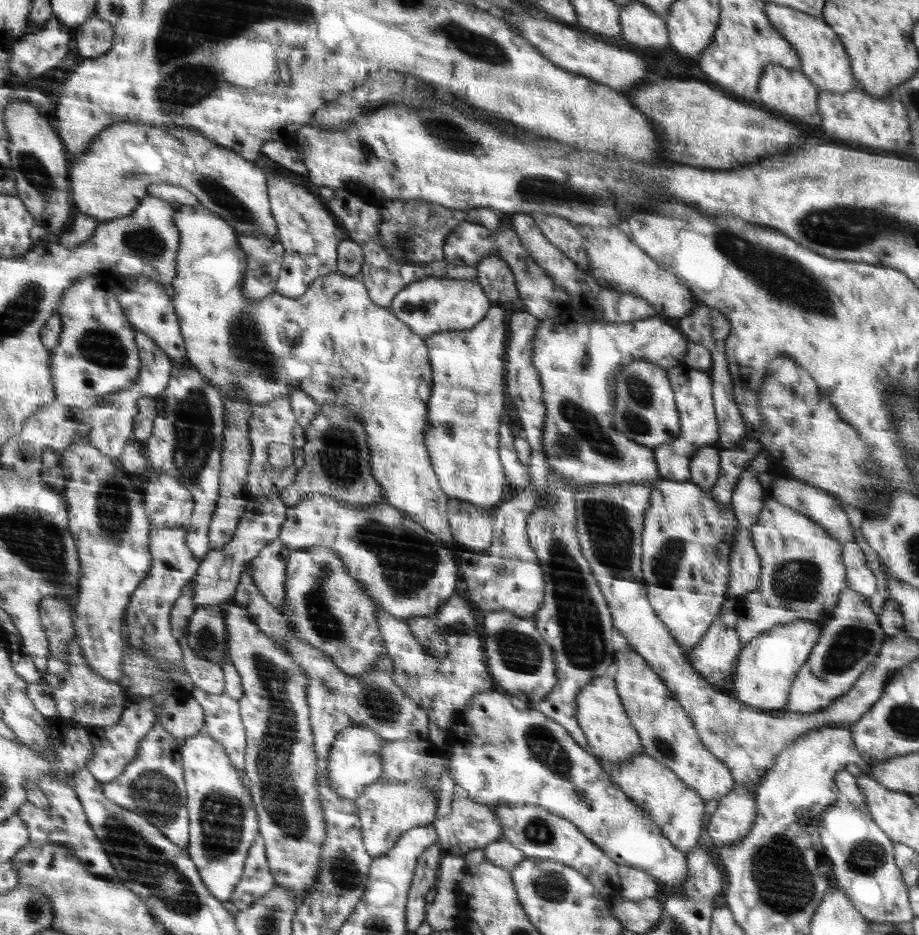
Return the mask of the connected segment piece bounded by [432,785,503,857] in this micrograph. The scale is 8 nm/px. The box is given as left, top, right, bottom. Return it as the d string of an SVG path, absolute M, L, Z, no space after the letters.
M454 785L454 796L450 808L452 812L446 817L437 817L432 823L437 829L437 844L439 845L442 857L453 855L465 857L468 852L476 849L484 849L487 844L502 838L503 830L501 822L495 814L492 805L474 802L468 798L468 793Z

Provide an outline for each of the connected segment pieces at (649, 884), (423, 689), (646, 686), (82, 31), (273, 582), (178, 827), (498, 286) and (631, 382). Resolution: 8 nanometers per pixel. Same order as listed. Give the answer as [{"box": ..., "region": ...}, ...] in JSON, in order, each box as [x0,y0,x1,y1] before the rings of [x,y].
[{"box":[618,865,658,901],"region":[[[618,865],[620,891],[619,896],[631,901],[652,898],[658,892],[654,877],[644,869],[628,865]]]},{"box":[378,594,498,735],"region":[[[454,594],[437,611],[434,620],[448,647],[444,658],[435,658],[429,654],[429,650],[425,650],[425,646],[417,641],[417,635],[413,634],[406,620],[396,618],[386,611],[380,612],[378,616],[380,630],[384,635],[385,652],[393,658],[396,667],[393,681],[425,709],[429,722],[436,724],[442,734],[447,735],[461,720],[462,714],[472,708],[473,698],[478,693],[490,693],[498,688],[493,682],[487,662],[484,662],[480,626],[470,604]]]},{"box":[613,647,734,802],"region":[[[629,647],[618,651],[613,676],[617,693],[621,697],[621,702],[624,704],[634,728],[641,736],[642,747],[644,747],[646,755],[669,767],[670,770],[676,771],[679,778],[685,782],[686,787],[694,788],[698,795],[702,795],[704,802],[712,801],[714,798],[720,800],[733,791],[734,778],[732,770],[722,763],[722,760],[718,759],[717,756],[714,756],[713,752],[710,752],[704,743],[700,742],[700,738],[698,738],[698,734],[694,730],[694,725],[692,725],[692,720],[686,715],[680,703],[672,697],[672,691],[669,690],[668,685],[657,671],[653,670],[647,659],[642,658],[642,655]]]},{"box":[75,14,118,59],"region":[[[97,14],[75,31],[78,50],[88,59],[107,55],[118,38],[113,23],[100,18]]]},{"box":[249,539,291,610],"region":[[[279,539],[269,542],[256,558],[249,562],[253,582],[256,582],[258,590],[264,597],[273,603],[278,610],[283,605],[286,563],[291,551]]]},{"box":[102,724,189,849],"region":[[[161,724],[154,726],[141,744],[138,760],[129,766],[122,777],[114,782],[102,783],[106,796],[118,804],[138,811],[152,826],[161,830],[178,848],[187,849],[189,841],[189,816],[187,813],[187,791],[183,776],[180,750],[184,740],[171,736]]]},{"box":[477,255,522,310],"region":[[[498,255],[486,257],[477,267],[477,282],[488,297],[490,304],[513,304],[514,309],[522,310],[519,291],[515,285],[513,270]]]},{"box":[614,359,680,449],"region":[[[642,359],[630,361],[624,367],[617,374],[614,425],[626,438],[641,443],[642,446],[654,449],[660,445],[668,445],[678,436],[680,430],[679,414],[668,371]]]}]

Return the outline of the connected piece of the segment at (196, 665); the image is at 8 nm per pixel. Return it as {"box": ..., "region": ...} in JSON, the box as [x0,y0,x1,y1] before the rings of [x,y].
{"box":[178,630,225,695],"region":[[[187,630],[178,639],[183,652],[183,665],[185,672],[193,679],[196,688],[208,694],[219,695],[225,692],[225,680],[221,665],[214,664],[196,654],[187,642]]]}

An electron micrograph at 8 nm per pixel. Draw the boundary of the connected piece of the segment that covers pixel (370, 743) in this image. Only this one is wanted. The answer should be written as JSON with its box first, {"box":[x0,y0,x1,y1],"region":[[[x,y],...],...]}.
{"box":[328,725,386,800],"region":[[[354,725],[342,730],[337,735],[337,740],[333,744],[328,763],[328,774],[333,780],[334,793],[346,800],[356,800],[366,787],[374,785],[382,779],[384,772],[383,749],[386,740],[377,732],[370,731],[364,725]]]}

